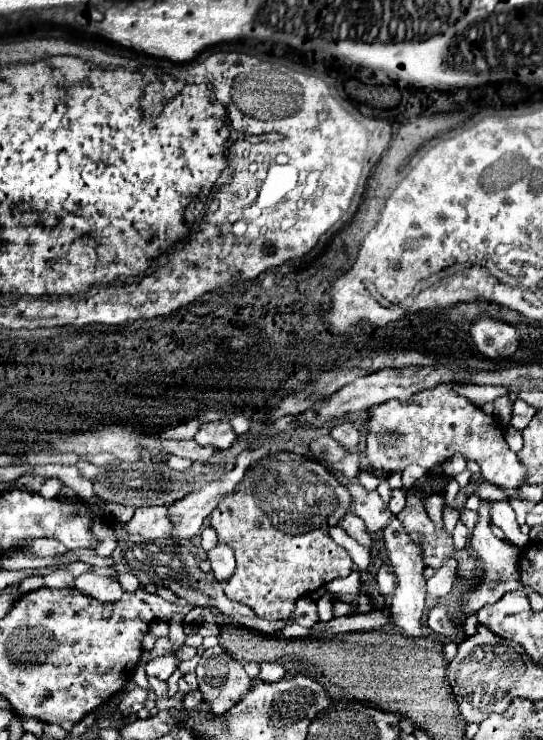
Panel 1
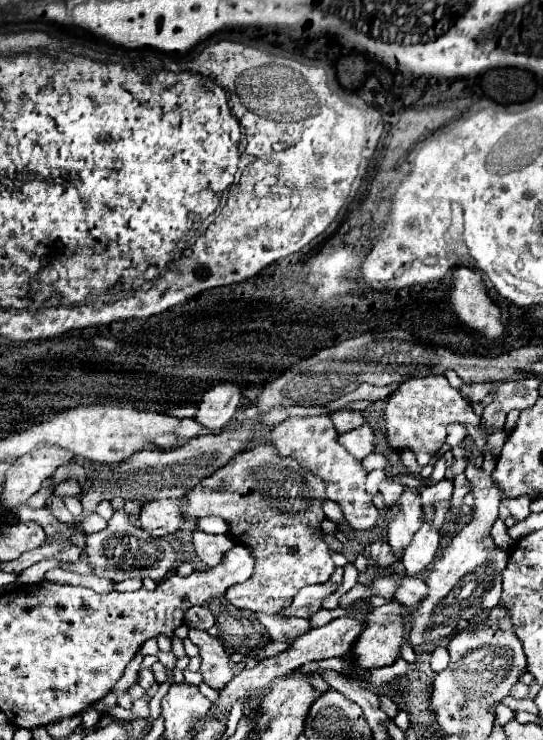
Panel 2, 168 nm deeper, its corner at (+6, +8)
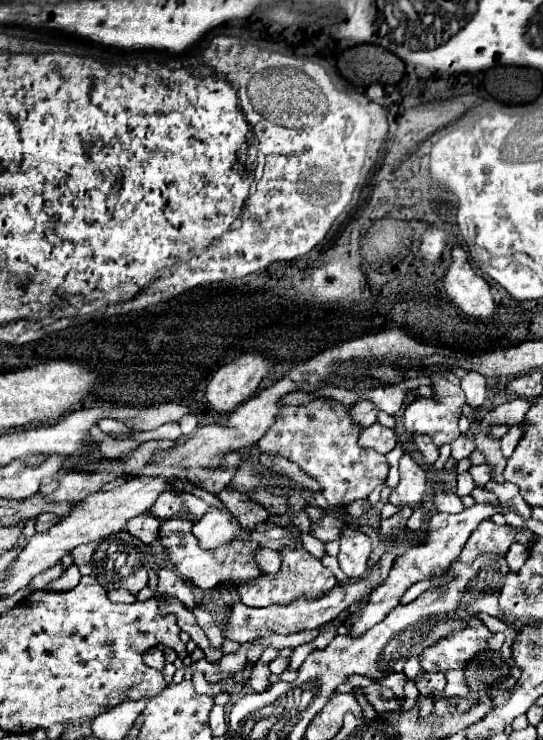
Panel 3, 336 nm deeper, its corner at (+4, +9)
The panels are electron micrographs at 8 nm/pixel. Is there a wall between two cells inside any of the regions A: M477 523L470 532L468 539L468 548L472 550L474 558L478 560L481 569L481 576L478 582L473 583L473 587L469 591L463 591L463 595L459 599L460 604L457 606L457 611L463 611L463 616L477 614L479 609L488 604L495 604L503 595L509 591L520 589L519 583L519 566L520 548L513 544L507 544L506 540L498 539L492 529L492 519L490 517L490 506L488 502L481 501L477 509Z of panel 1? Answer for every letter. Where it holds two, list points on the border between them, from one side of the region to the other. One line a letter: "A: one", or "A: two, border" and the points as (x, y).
A: one

